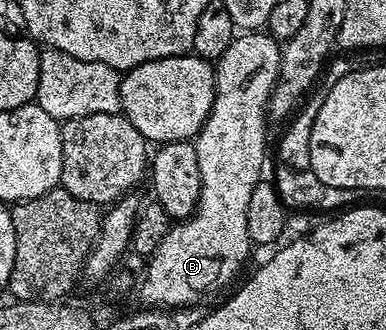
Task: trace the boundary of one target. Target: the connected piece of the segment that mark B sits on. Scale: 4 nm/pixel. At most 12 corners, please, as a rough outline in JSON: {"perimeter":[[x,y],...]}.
{"perimeter":[[236,35],[193,143],[195,212],[165,234],[137,293],[185,308],[253,251],[280,41]]}

